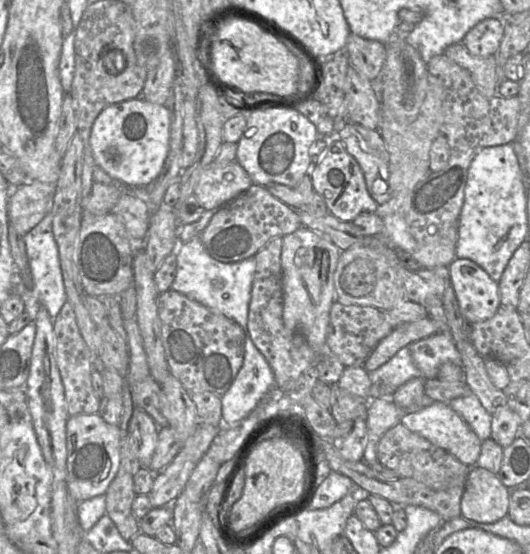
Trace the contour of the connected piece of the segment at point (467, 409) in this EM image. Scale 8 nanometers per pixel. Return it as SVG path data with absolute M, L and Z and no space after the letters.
M473 393L455 398L449 402L449 405L462 417L480 441L483 442L491 437L492 415Z

